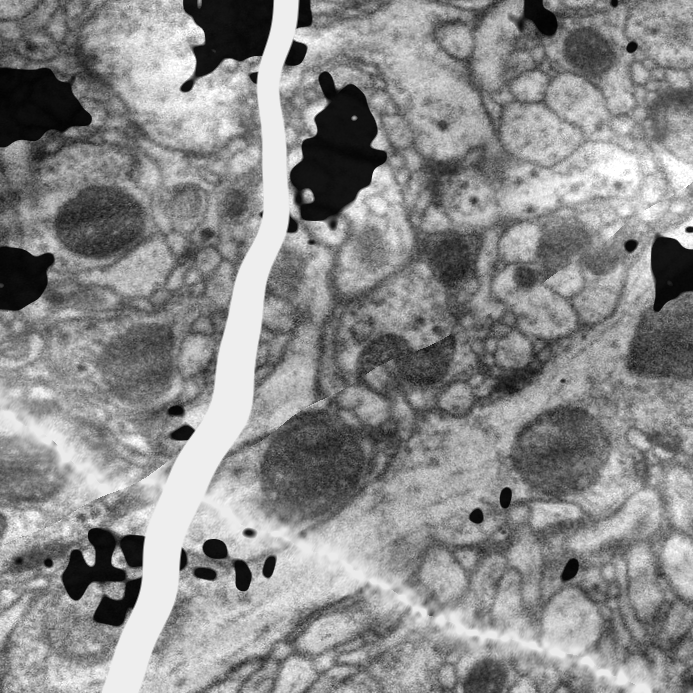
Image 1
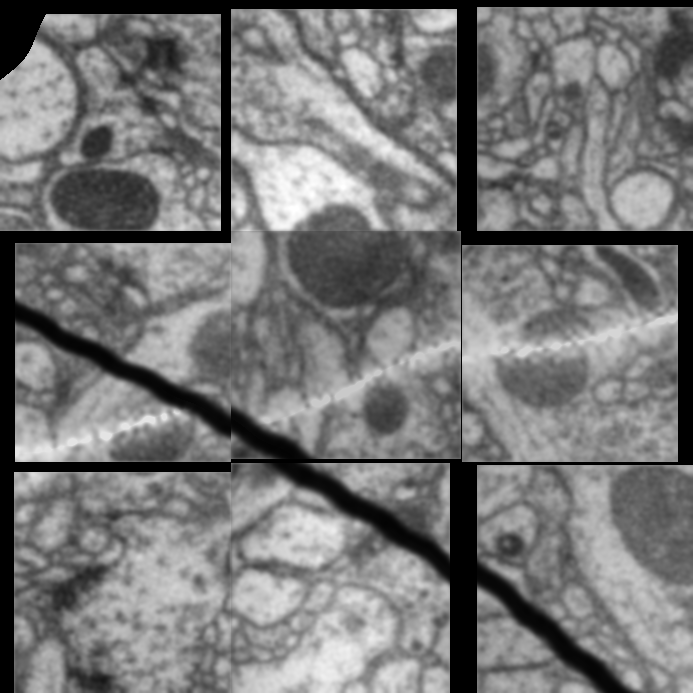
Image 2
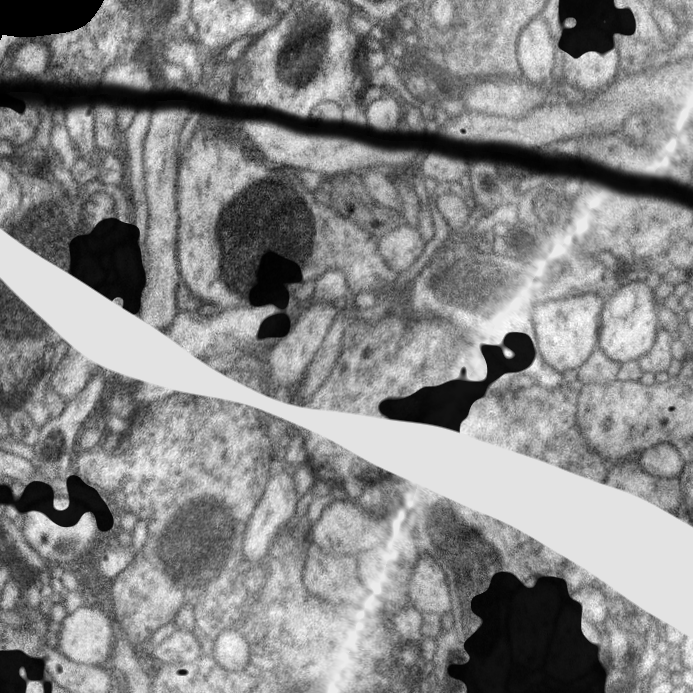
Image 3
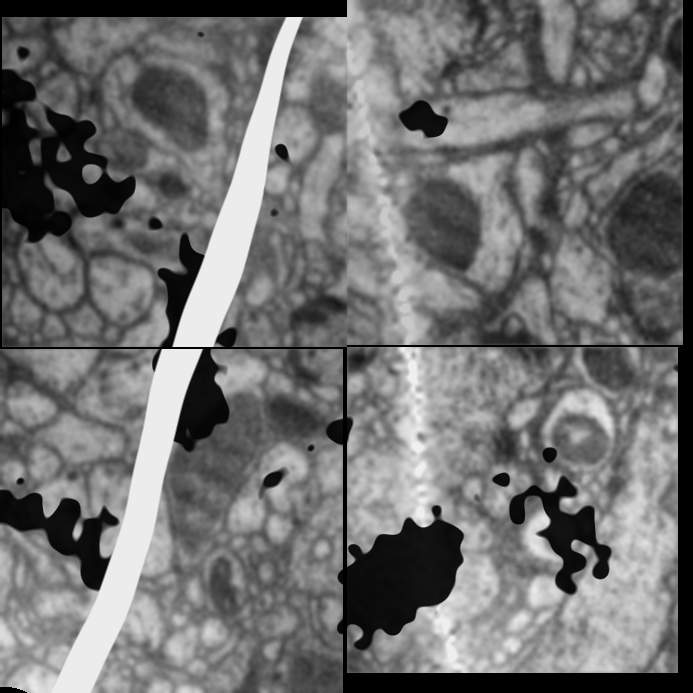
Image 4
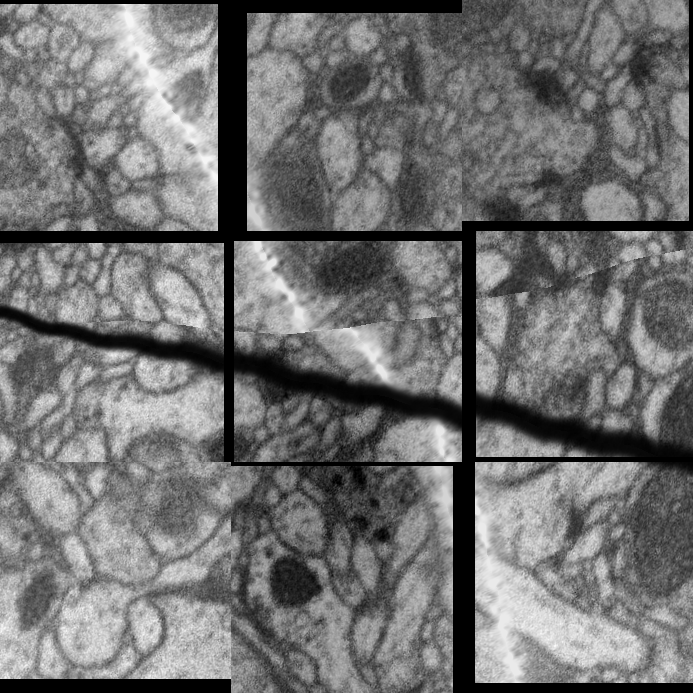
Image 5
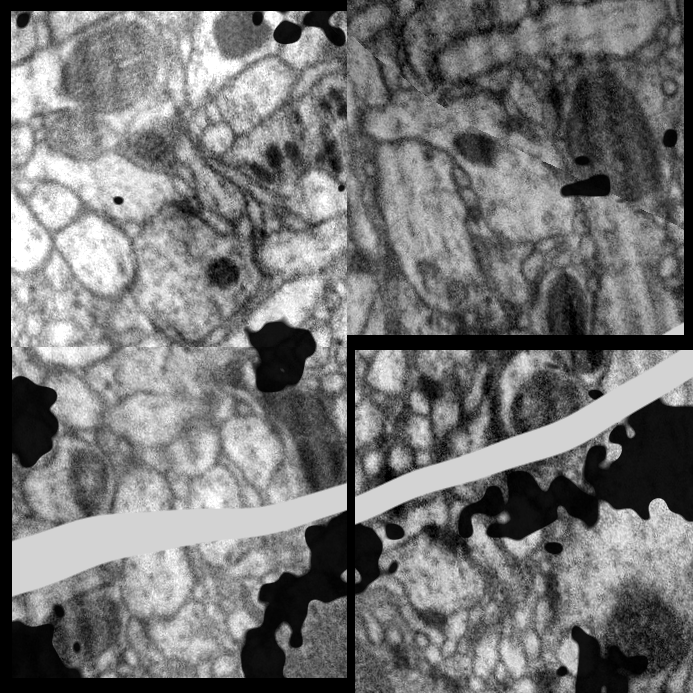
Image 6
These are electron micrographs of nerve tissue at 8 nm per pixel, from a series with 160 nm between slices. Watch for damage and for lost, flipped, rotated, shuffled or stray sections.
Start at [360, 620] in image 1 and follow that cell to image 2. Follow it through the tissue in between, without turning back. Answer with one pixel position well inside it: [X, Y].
[363, 78]

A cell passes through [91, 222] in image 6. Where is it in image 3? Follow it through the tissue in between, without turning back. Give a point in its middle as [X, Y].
[566, 331]

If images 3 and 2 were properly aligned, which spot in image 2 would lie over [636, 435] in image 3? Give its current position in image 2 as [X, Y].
[344, 659]

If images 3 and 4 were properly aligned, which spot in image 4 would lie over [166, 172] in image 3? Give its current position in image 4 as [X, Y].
[550, 157]

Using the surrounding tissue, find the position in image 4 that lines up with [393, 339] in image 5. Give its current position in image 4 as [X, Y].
[331, 362]

